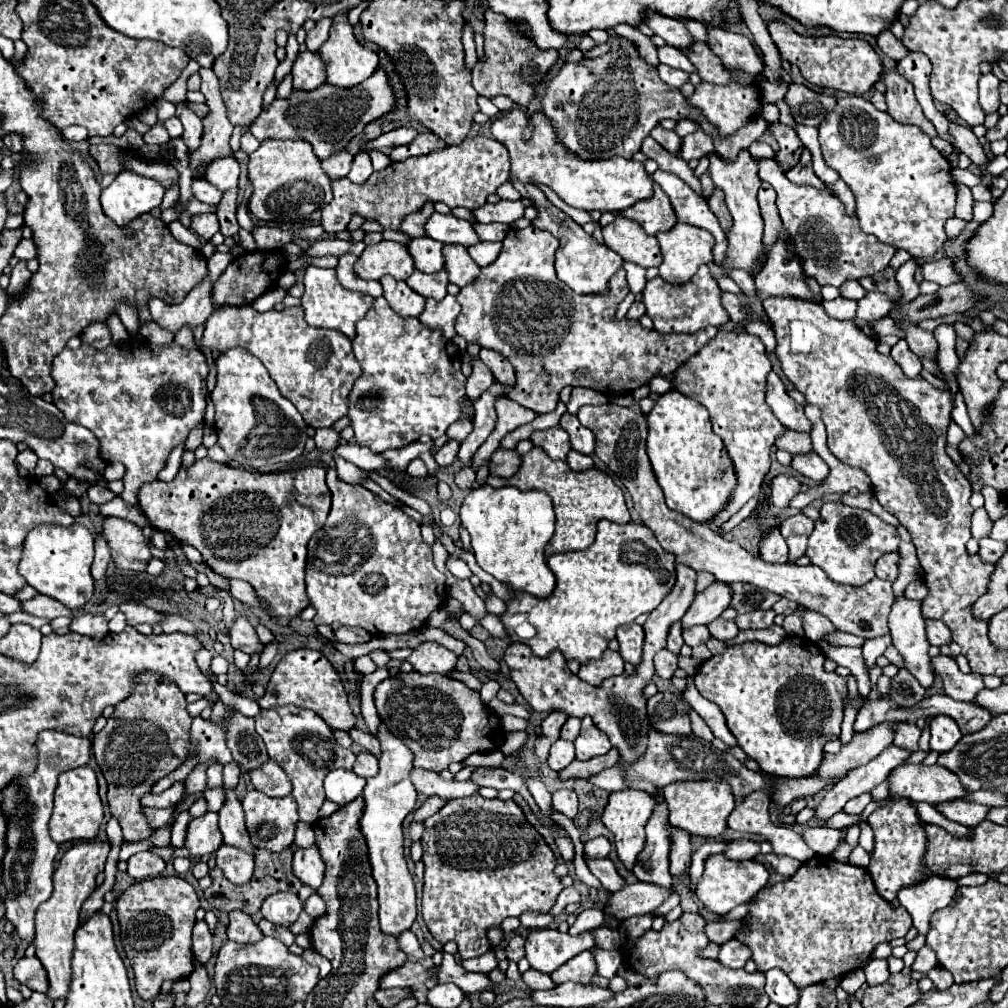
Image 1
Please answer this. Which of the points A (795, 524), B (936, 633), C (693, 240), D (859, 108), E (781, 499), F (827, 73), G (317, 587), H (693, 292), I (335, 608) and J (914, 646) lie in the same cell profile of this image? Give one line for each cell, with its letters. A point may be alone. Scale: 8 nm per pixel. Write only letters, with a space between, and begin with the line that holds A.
A
B
C
D
E
F
G I
H
J

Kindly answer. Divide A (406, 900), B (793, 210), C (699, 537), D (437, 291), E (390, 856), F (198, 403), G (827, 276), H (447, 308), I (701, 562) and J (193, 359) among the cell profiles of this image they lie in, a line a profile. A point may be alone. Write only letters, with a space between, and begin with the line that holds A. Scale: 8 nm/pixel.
A E
B G
C I
D
F J
H

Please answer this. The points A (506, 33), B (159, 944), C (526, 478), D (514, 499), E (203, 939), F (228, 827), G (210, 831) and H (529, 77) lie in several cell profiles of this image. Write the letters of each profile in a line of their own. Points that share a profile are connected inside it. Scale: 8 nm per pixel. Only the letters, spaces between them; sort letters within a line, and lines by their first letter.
A H
B
C
D
E
F
G

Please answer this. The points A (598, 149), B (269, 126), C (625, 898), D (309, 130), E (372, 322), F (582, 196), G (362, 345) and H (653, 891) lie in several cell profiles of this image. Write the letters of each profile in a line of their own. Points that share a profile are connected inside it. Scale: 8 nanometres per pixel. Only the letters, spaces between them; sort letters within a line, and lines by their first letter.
A
B D
C H
E G
F

